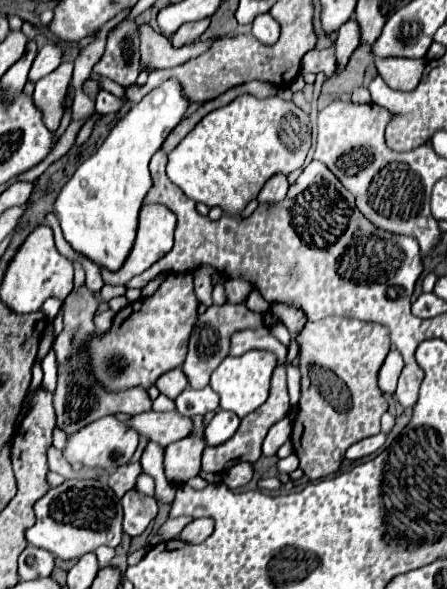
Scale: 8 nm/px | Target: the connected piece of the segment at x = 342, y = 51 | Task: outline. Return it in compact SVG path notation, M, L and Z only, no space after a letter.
M353 18L349 22L345 22L345 26L341 26L341 30L337 32L337 40L333 44L335 48L335 56L337 56L337 70L335 74L341 74L351 58L351 54L357 50L359 46L359 38L357 38L357 22L353 22Z

